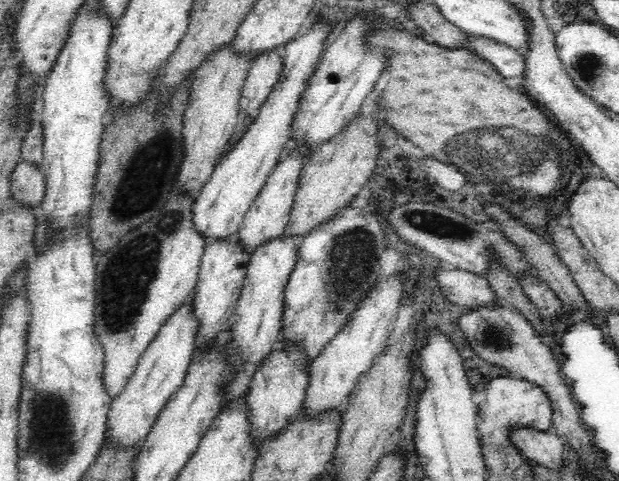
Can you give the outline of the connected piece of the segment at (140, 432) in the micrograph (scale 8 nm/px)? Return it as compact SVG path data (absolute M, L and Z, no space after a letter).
M192 292L180 304L180 308L168 316L164 326L158 330L156 338L140 358L139 366L136 368L137 372L110 404L106 440L111 440L117 446L120 444L141 446L170 395L184 382L186 372L192 362L192 355L197 350L200 328L201 323L197 318L195 298Z

